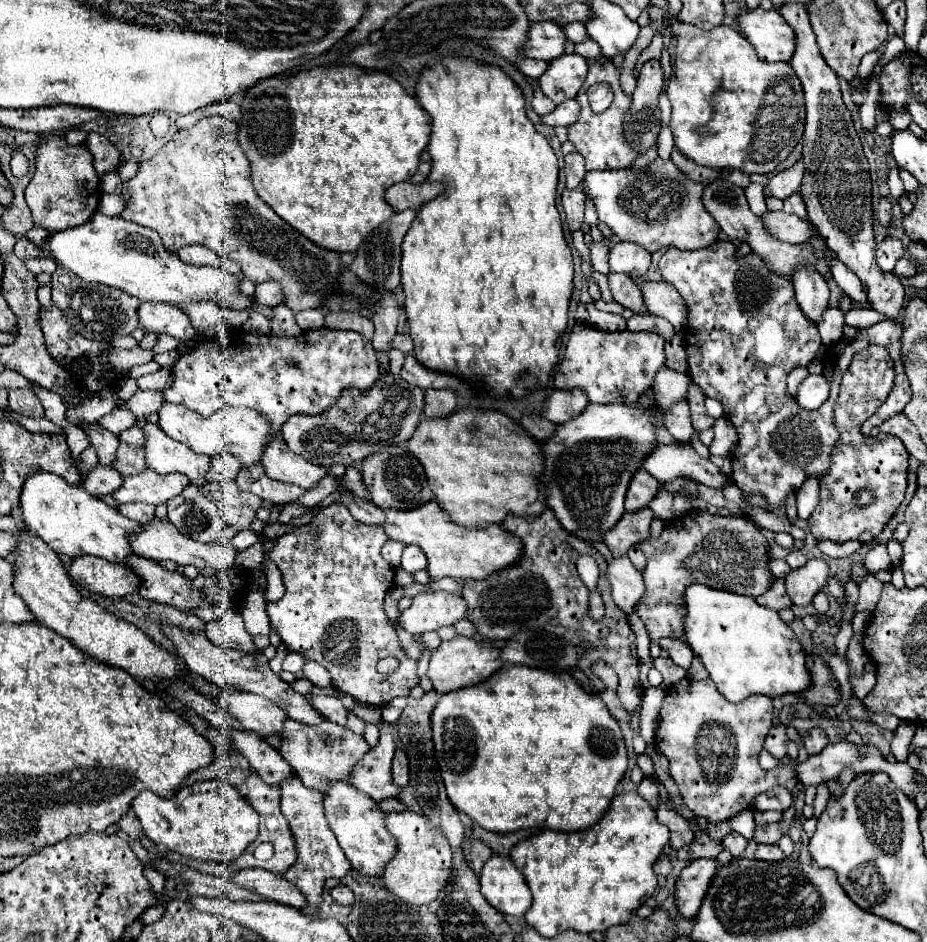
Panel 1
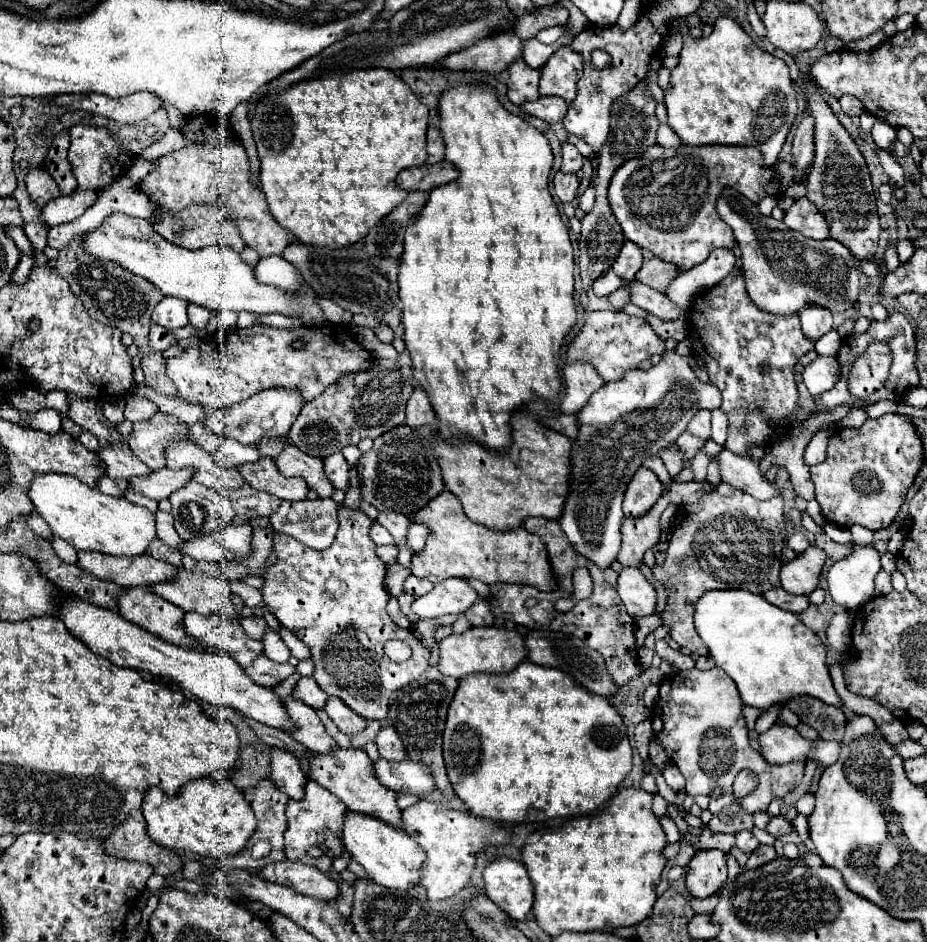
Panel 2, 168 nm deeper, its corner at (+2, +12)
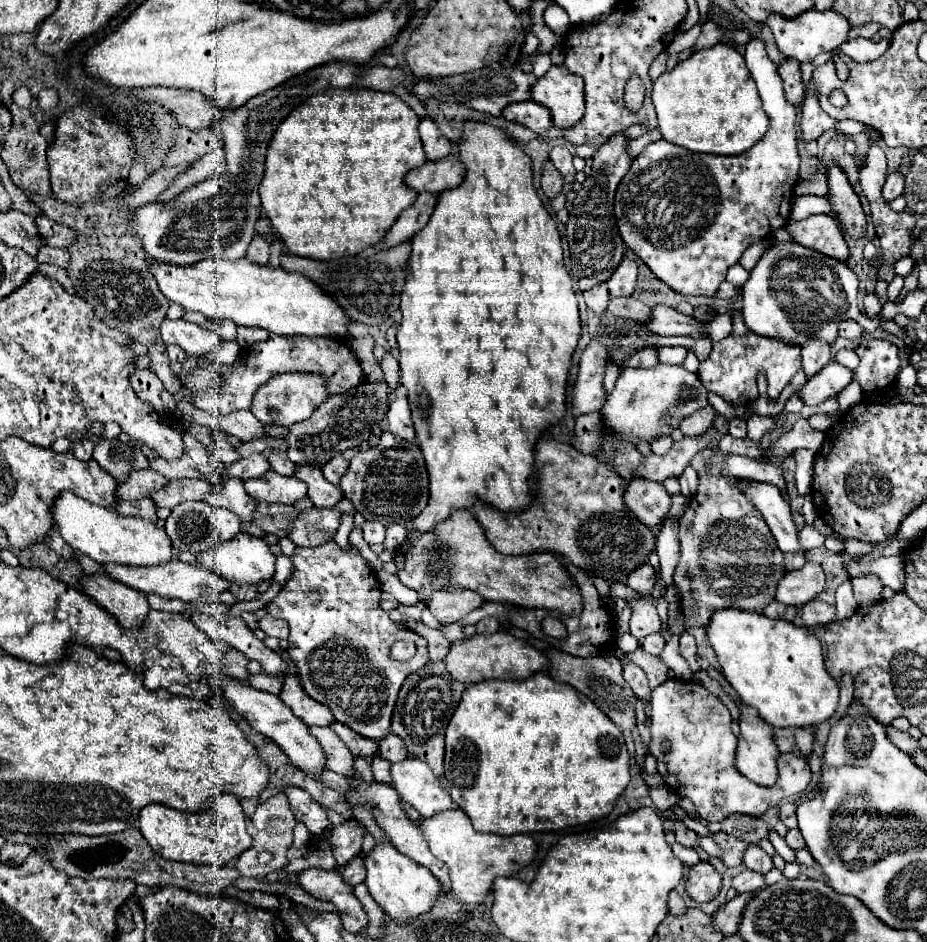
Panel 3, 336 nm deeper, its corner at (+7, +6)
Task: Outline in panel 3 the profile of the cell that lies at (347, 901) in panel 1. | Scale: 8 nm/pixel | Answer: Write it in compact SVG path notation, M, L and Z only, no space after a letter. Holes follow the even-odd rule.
M356 856L344 870L342 870L342 878L348 886L356 886L364 880L364 864L362 864L362 858Z

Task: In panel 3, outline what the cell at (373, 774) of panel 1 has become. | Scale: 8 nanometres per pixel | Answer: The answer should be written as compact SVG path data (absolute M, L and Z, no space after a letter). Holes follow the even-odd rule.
M406 758L396 762L390 768L390 776L392 788L398 792L400 800L416 808L422 818L454 808L454 802L442 780L436 780L432 770L422 760Z

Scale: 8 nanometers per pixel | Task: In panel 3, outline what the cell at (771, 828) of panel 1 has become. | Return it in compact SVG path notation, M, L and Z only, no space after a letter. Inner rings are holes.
M798 828L788 830L788 832L786 832L786 836L784 836L784 840L788 842L788 846L790 846L792 850L796 850L796 848L806 848L806 844L804 844L804 840L802 840L802 836L800 836L800 830L798 830Z

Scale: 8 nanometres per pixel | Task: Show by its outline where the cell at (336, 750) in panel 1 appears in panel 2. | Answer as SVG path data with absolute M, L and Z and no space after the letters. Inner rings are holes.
M335 748L335 752L329 752L329 754L315 754L309 768L311 768L311 778L319 786L333 792L341 802L345 802L345 806L351 812L381 818L381 820L389 822L389 826L403 830L401 810L397 808L397 792L393 792L387 786L381 786L381 782L377 782L377 776L373 774L373 762L369 760L369 756L363 750Z

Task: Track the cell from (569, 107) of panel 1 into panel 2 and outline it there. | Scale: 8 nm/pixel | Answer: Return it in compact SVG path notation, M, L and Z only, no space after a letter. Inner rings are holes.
M541 96L541 98L535 100L535 102L525 102L525 104L521 104L521 108L523 108L527 114L537 116L537 118L541 118L541 120L545 120L545 122L559 122L559 120L565 116L567 106L569 106L569 104L565 104L563 98L559 98L559 96Z

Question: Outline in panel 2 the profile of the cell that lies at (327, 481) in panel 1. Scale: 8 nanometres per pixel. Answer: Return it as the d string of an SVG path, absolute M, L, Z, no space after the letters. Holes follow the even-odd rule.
M341 452L337 454L331 454L329 458L325 458L325 464L327 464L327 478L331 480L331 484L337 488L337 490L343 490L347 492L349 488L349 470L351 466L347 464L347 460L343 458Z

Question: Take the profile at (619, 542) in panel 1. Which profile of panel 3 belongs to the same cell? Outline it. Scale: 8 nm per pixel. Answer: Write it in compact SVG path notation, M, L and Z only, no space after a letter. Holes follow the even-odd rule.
M648 562L640 564L634 572L628 574L626 584L628 584L632 590L640 592L640 594L650 594L650 592L652 592L652 584L654 584L654 568L652 568Z

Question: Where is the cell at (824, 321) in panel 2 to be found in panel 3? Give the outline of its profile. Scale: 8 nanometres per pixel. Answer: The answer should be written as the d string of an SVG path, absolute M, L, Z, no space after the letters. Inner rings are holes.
M808 338L802 344L802 368L812 378L824 364L830 362L830 346L822 338Z

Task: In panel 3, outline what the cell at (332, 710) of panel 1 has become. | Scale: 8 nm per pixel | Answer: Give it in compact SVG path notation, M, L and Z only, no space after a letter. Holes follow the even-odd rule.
M336 720L330 724L330 728L350 748L350 752L354 756L366 758L366 756L376 754L376 742L374 740L368 740L366 736L360 736L358 732L352 732L352 728L348 728L348 726L344 726L344 724L336 722Z

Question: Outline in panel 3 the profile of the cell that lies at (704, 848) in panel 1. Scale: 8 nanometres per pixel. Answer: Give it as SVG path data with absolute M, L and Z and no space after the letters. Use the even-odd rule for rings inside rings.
M722 832L714 834L714 840L716 840L716 844L718 844L720 850L722 850L720 860L724 862L726 868L732 868L732 866L742 864L742 854L744 854L744 848L748 846L746 842L740 842L740 840L736 840L736 838L730 838L730 836L722 834Z

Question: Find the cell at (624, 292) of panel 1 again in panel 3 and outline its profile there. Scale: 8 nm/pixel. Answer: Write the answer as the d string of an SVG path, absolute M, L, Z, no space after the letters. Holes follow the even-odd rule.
M662 304L650 308L650 318L646 326L660 336L694 336L694 338L704 336L702 322L694 320L692 316L684 316L678 310Z

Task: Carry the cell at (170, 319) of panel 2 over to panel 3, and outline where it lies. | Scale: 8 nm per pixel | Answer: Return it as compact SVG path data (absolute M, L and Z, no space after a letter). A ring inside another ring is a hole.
M164 318L160 322L160 334L166 344L178 344L182 350L194 356L204 356L220 348L220 338L212 330L186 320Z

